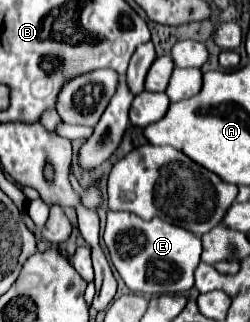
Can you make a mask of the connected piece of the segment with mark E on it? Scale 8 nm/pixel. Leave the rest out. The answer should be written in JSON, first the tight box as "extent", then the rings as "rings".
{"extent":[103,212,201,294],"rings":[[[107,212],[103,240],[109,248],[109,258],[117,268],[127,288],[135,294],[177,294],[193,288],[193,272],[201,258],[201,240],[161,218],[141,220],[131,212]]]}

